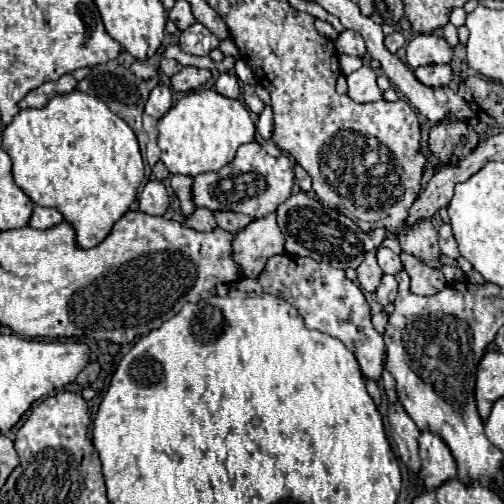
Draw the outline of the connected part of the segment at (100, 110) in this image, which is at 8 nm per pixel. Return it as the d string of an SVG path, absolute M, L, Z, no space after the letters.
M78 89L66 95L56 95L42 109L22 109L4 129L2 149L12 159L16 185L32 199L32 203L56 207L76 229L76 241L82 249L96 247L110 235L114 223L130 209L144 179L144 163L130 125L112 113L102 99Z

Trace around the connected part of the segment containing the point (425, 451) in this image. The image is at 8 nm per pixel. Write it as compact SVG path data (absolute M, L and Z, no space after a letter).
M422 431L418 443L422 459L420 477L424 479L426 489L438 489L442 483L456 477L454 457L450 453L450 447L442 441L442 437L430 431Z

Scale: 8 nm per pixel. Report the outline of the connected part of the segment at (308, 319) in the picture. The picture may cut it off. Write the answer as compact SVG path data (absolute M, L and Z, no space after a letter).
M284 253L284 255L270 257L264 271L260 273L256 281L250 281L248 285L248 279L244 279L238 283L238 287L244 291L248 291L248 287L254 291L258 289L258 291L282 297L284 301L290 301L290 305L294 305L298 313L304 317L304 323L308 329L316 329L340 339L358 359L364 377L370 377L376 381L380 379L382 355L386 349L384 339L372 327L370 307L364 299L362 289L354 281L346 279L342 269L336 269L324 261L314 261L310 257L294 257Z

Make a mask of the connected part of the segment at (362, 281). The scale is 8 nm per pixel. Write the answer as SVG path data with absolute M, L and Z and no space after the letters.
M372 251L372 253L366 253L366 257L364 257L364 261L358 265L356 273L358 273L358 285L360 285L364 291L374 293L376 287L380 285L380 279L382 279L382 271L380 271L380 267L378 267L378 263L376 263L376 253L374 253L374 251Z

